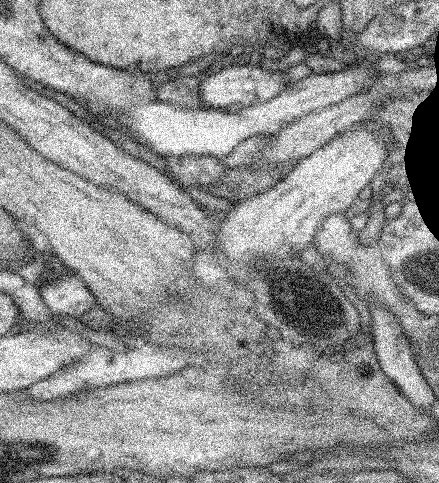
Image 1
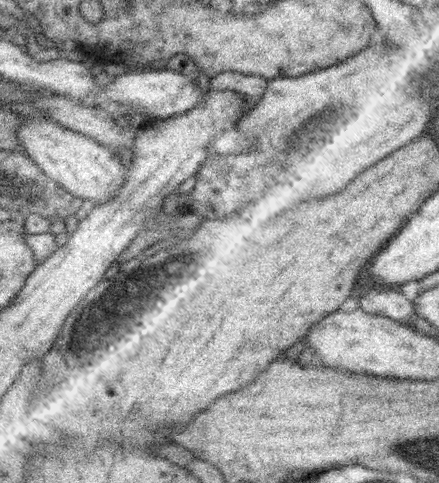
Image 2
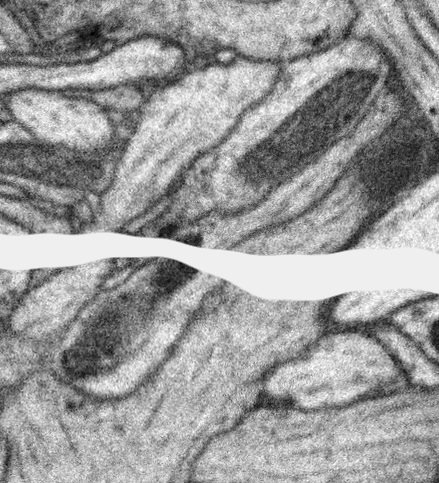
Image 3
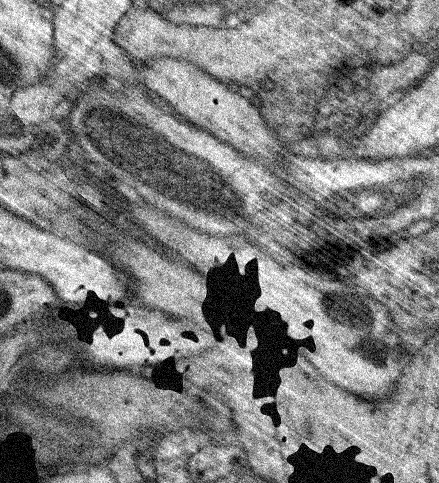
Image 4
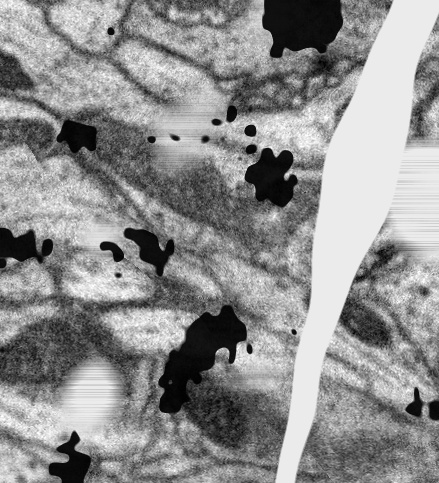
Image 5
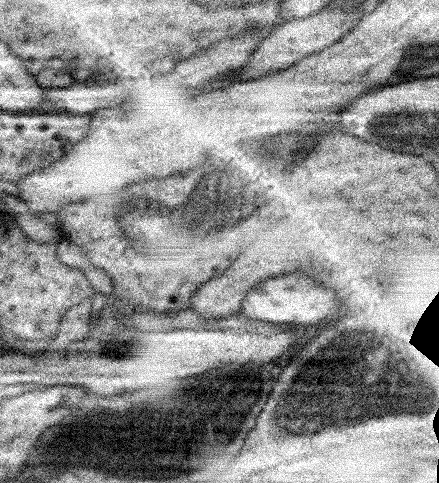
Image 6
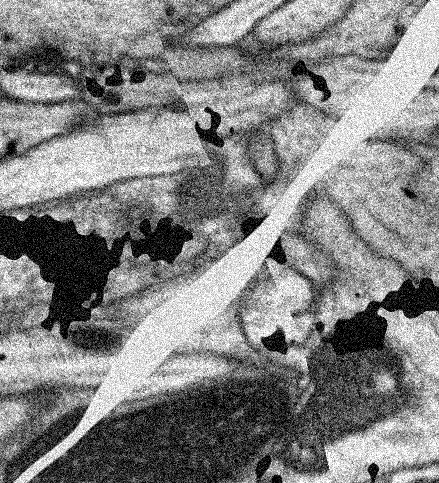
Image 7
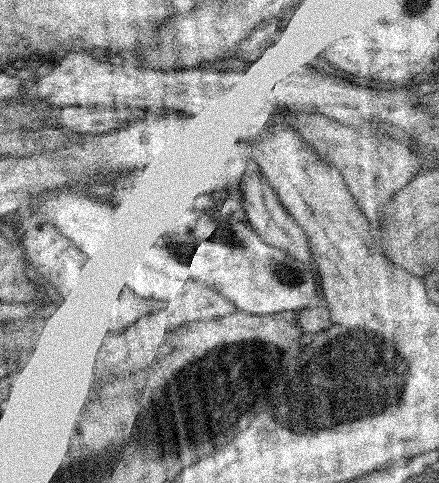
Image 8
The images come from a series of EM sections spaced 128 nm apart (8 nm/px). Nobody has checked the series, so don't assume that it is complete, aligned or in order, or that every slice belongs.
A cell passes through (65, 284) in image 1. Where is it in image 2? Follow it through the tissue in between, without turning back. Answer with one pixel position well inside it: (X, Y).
(388, 301)

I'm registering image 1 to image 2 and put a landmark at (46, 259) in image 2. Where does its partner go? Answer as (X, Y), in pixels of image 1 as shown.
(385, 252)

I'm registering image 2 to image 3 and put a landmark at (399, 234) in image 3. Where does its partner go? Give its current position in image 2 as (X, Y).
(405, 250)

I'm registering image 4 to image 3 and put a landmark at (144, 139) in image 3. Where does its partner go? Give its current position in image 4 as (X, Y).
(305, 167)

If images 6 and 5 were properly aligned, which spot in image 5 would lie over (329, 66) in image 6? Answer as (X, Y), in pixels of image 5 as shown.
(102, 80)

